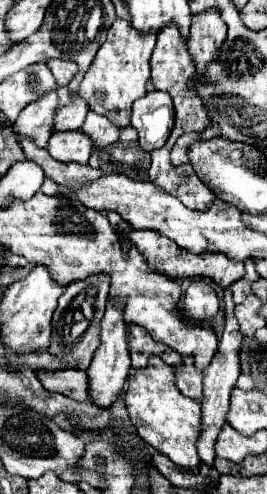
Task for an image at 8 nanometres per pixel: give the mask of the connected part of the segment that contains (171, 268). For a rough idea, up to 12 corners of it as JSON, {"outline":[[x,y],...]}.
{"outline":[[133,230],[149,268],[169,278],[205,276],[229,286],[245,274],[243,262],[223,252],[191,254],[153,230]]}

